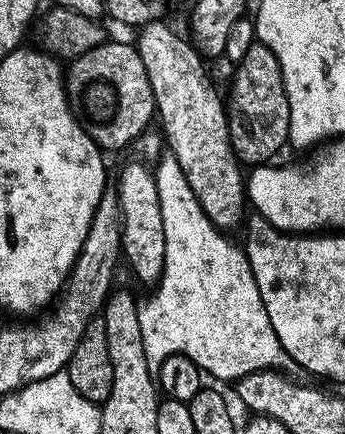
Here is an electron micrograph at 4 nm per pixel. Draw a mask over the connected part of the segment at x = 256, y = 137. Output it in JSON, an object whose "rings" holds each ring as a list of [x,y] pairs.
{"rings":[[[259,42],[246,50],[246,58],[236,65],[232,93],[226,96],[228,109],[228,137],[237,161],[244,166],[260,166],[288,144],[290,106],[282,82],[282,66],[274,58],[274,50]]]}

